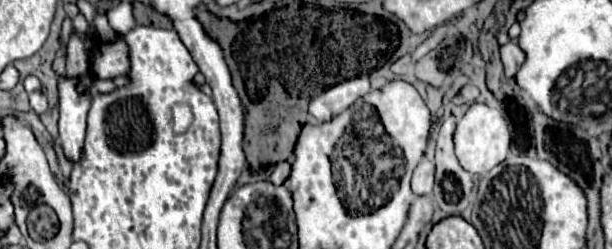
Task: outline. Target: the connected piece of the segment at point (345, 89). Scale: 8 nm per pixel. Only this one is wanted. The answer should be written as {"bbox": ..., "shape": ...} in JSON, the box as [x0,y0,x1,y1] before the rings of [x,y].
{"bbox":[310,78,370,122],"shape":[[[352,78],[348,82],[336,84],[310,102],[310,114],[324,122],[332,118],[332,114],[344,112],[350,104],[354,104],[358,98],[362,98],[368,92],[370,92],[368,78]]]}

